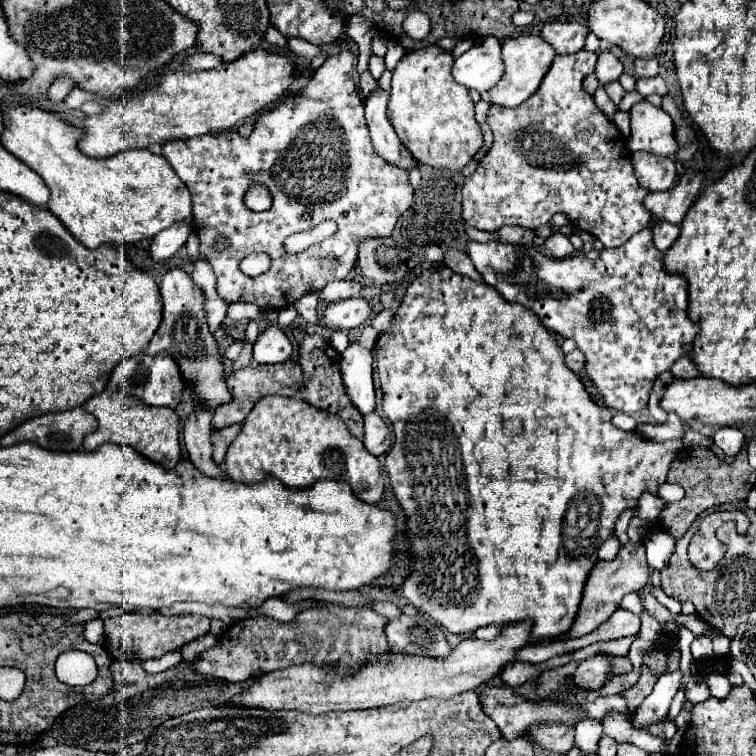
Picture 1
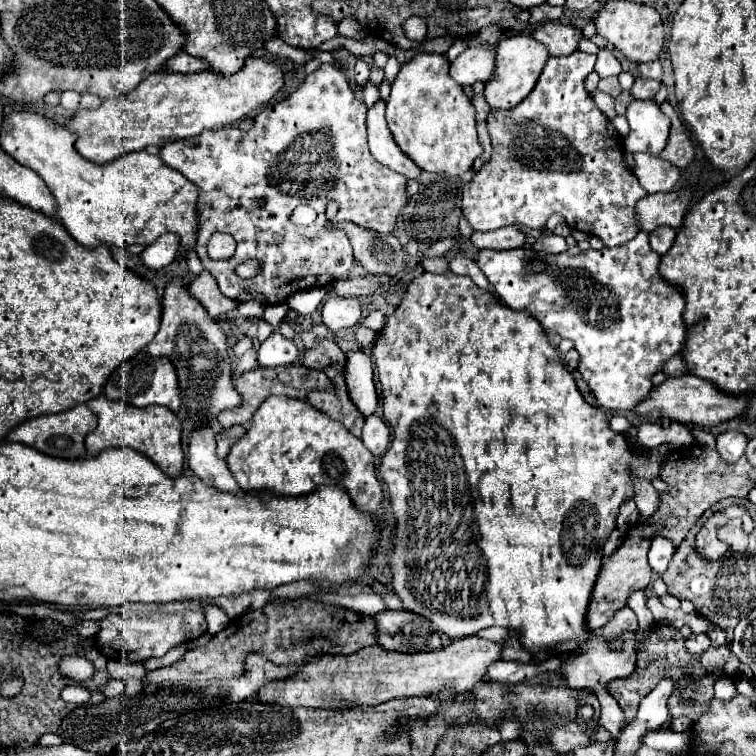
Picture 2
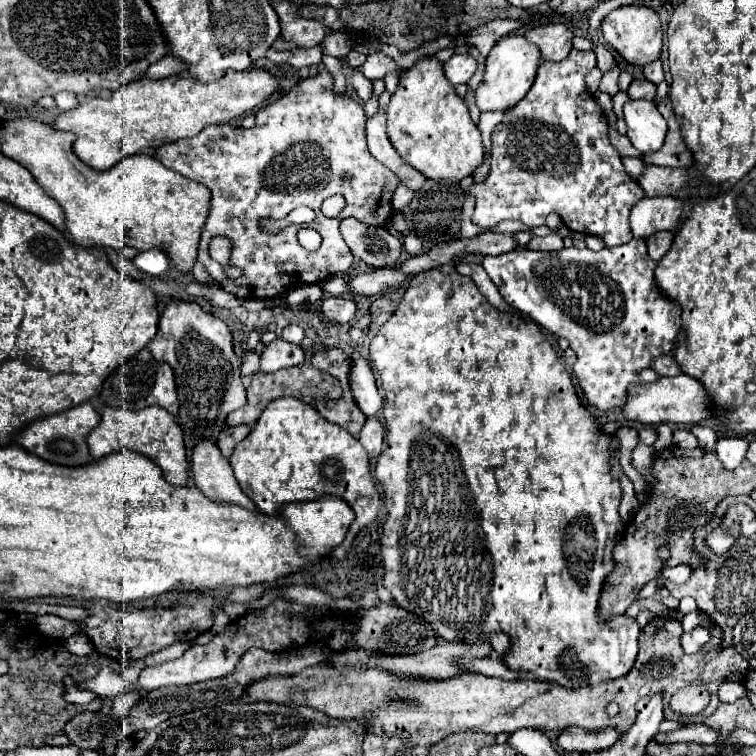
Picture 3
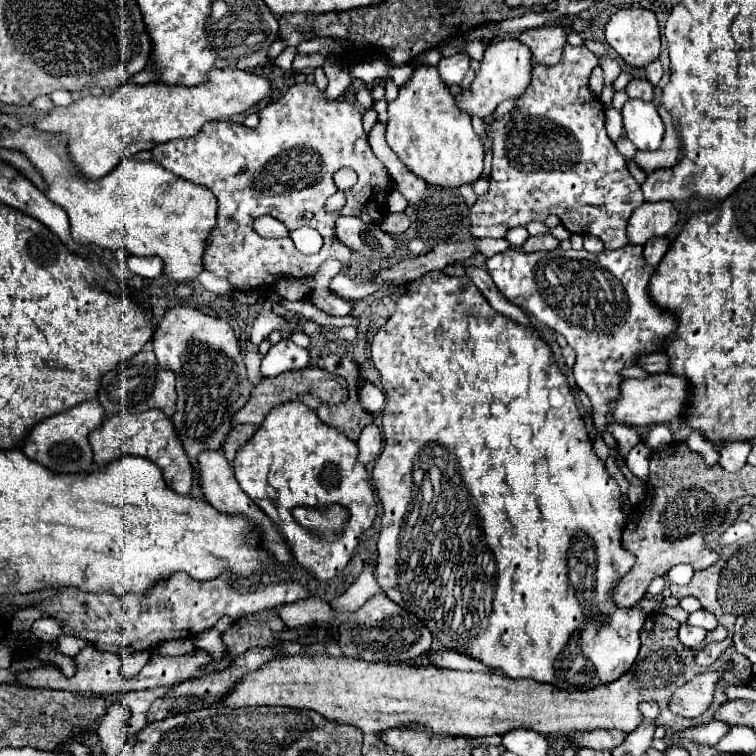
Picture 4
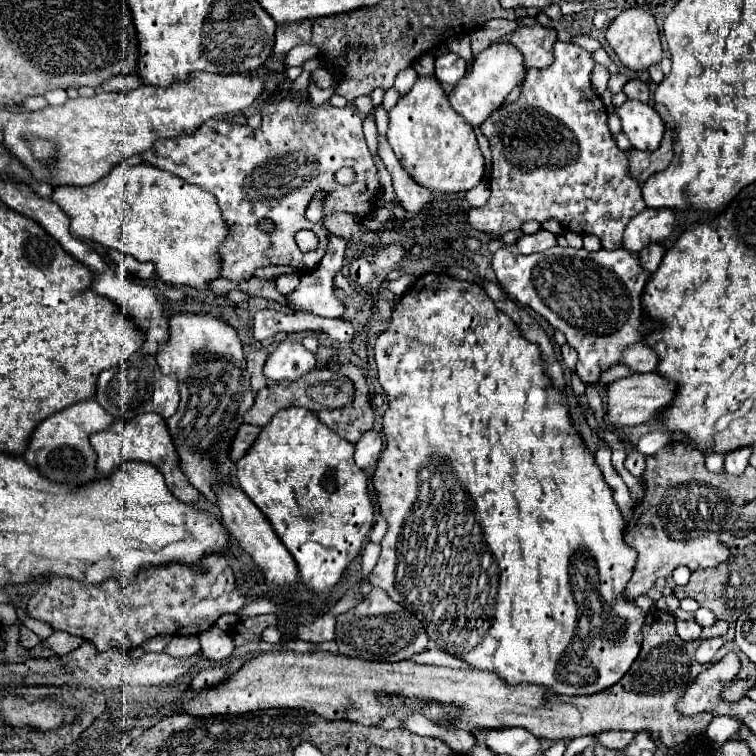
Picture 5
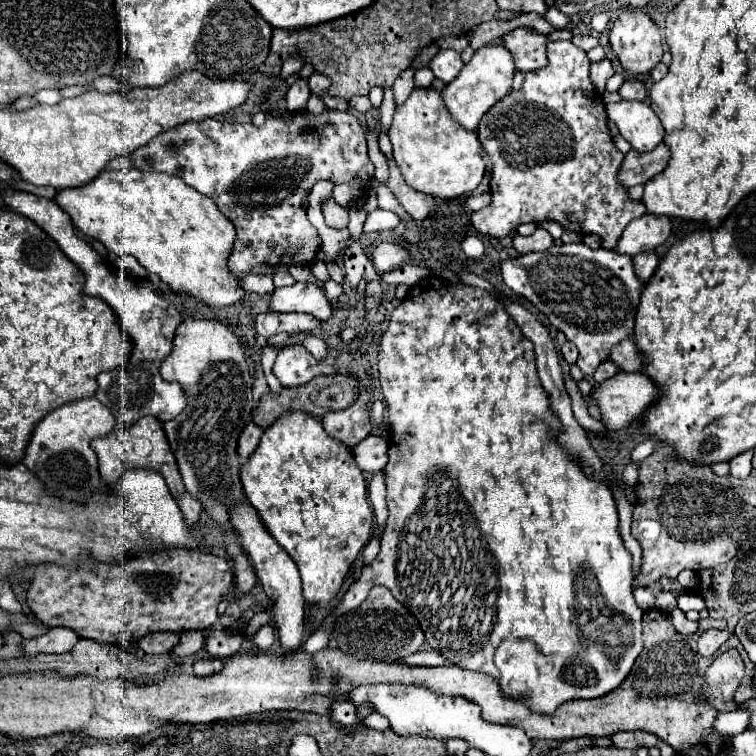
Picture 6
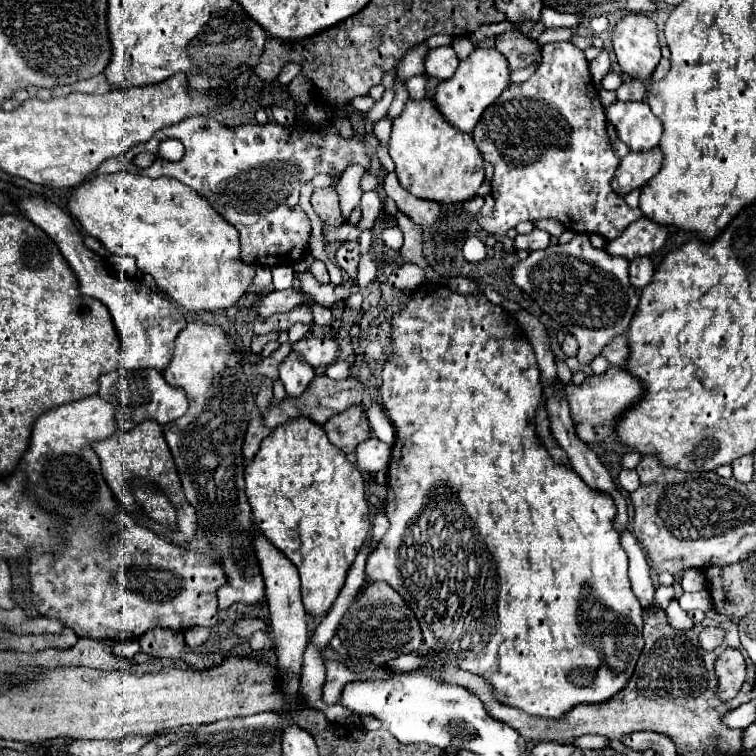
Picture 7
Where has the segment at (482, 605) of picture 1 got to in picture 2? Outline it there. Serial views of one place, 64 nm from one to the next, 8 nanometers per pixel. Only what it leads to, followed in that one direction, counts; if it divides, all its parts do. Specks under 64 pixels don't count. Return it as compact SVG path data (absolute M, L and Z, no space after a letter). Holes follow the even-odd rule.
M422 272L416 276L402 298L402 304L388 316L386 326L378 332L378 338L372 346L374 362L380 372L382 384L382 412L392 428L392 442L380 462L380 478L388 484L390 502L398 520L398 526L392 536L394 554L390 556L394 592L404 602L404 606L424 618L428 618L440 632L448 638L458 640L472 636L482 628L502 626L508 630L520 632L520 644L530 648L536 656L536 664L548 658L546 648L558 644L560 640L580 640L588 638L586 612L590 594L596 582L596 574L602 566L602 546L616 528L616 518L620 506L634 498L632 474L636 478L654 480L660 476L664 460L672 446L656 446L650 450L640 450L626 438L610 430L606 412L590 406L580 394L574 376L566 370L558 352L550 346L544 328L528 312L512 310L502 304L488 290L478 288L468 276L458 276L454 272L432 274Z

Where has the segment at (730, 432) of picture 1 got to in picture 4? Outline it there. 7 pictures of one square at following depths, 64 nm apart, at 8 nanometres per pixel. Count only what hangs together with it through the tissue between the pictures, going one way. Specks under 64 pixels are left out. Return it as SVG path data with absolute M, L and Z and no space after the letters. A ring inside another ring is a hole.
M736 440L734 442L724 442L718 448L722 468L728 470L728 472L738 472L746 464L750 448L752 448L750 442L736 442Z

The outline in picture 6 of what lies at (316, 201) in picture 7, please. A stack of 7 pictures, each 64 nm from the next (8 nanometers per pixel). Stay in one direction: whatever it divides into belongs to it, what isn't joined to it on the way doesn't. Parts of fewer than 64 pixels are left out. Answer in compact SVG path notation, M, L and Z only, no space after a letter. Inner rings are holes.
M332 198L324 204L322 212L324 212L326 224L330 228L346 228L348 226L348 210L342 208L340 204L336 204Z

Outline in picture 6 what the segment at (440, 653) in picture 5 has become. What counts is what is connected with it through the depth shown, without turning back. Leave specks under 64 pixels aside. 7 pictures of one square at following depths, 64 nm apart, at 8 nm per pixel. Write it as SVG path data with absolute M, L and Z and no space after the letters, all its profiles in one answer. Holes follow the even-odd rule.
M420 650L420 652L404 658L402 662L408 664L408 666L444 666L446 664L446 658L440 656L434 650Z

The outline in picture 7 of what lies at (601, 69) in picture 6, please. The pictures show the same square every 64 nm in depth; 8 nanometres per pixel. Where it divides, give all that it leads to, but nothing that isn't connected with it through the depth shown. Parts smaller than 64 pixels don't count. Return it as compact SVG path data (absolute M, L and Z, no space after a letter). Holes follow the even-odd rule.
M602 52L596 60L590 62L590 74L592 74L592 82L596 86L602 84L602 78L610 72L610 58L608 58L608 52Z

